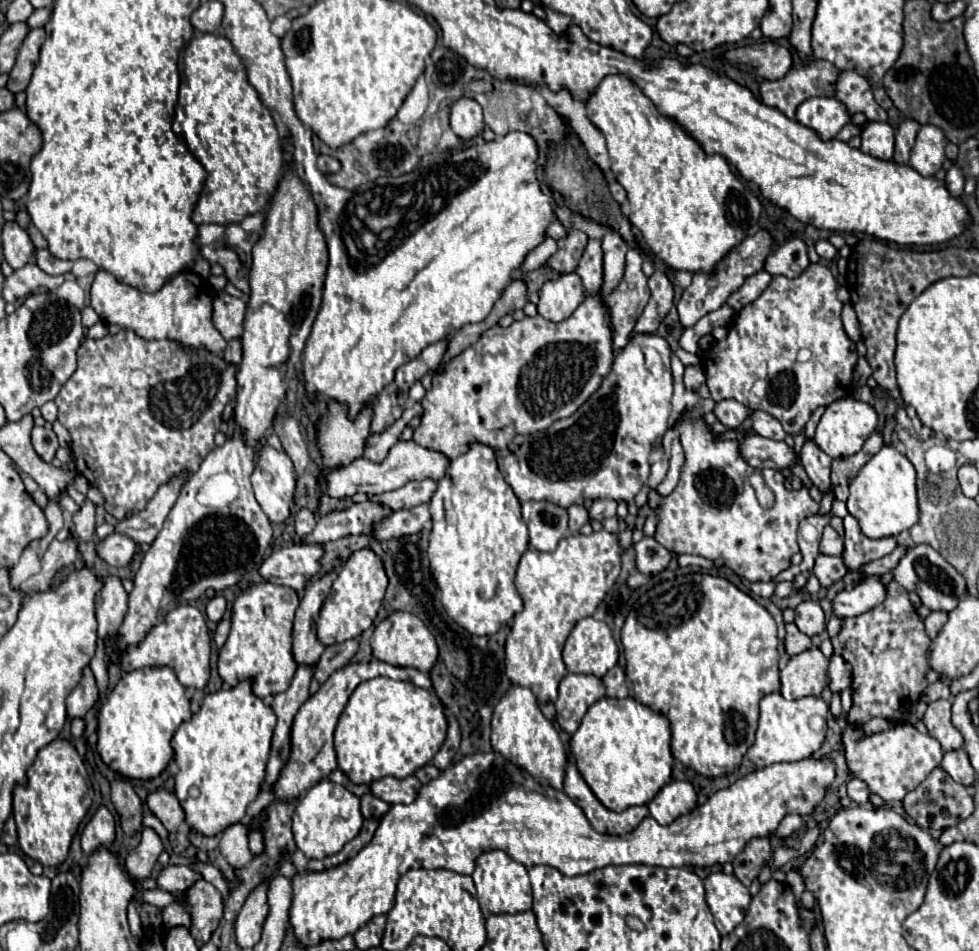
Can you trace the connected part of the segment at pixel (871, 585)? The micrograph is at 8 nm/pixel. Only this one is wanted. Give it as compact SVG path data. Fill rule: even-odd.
M865 575L859 585L851 591L841 591L833 599L833 613L837 617L857 617L865 611L871 611L875 605L885 601L887 587L879 575Z

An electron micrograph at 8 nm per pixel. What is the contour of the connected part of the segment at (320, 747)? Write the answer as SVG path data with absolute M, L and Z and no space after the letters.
M373 659L371 663L351 663L341 669L337 669L327 683L321 685L321 689L311 695L297 711L293 725L291 725L291 761L283 767L283 773L279 773L271 793L279 801L299 801L307 789L311 789L315 783L321 779L327 779L333 769L337 769L337 755L333 749L333 731L337 725L337 719L341 711L345 709L349 695L355 691L355 687L367 679L373 677L391 677L391 679L401 679L401 681L411 681L413 685L419 685L421 689L433 689L429 675L417 671L417 669L403 669L403 667L391 667L383 661Z

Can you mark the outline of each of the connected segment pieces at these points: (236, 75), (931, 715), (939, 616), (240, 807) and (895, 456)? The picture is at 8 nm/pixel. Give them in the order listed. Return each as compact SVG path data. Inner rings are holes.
M213 33L193 37L183 51L183 65L179 107L185 119L181 129L187 147L209 173L193 221L197 225L241 223L243 217L267 207L281 179L283 147L277 127L257 91L249 85L245 65L227 37Z
M939 699L929 703L923 723L931 737L941 743L943 751L953 751L963 747L963 735L951 723L951 703L947 699Z
M933 611L933 613L929 613L929 617L925 619L927 635L929 635L931 639L937 637L937 633L939 633L941 627L945 625L945 621L947 621L947 613L943 613L943 611Z
M245 679L231 689L209 693L203 699L201 709L189 721L179 725L171 739L171 745L175 749L175 763L179 765L179 773L175 775L175 795L185 811L185 821L189 823L189 827L207 837L213 837L243 819L247 805L257 797L265 779L265 765L269 759L273 729L275 713L253 693L251 679Z
M891 445L881 447L881 451L871 457L871 461L851 481L849 491L851 495L847 499L847 511L859 521L863 535L869 539L897 537L919 521L915 469L911 461Z

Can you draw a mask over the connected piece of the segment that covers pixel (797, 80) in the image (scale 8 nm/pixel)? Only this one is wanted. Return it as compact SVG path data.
M813 61L803 69L791 69L783 79L761 81L761 101L793 119L805 99L833 97L837 77L839 69L835 69L835 65L829 61Z

